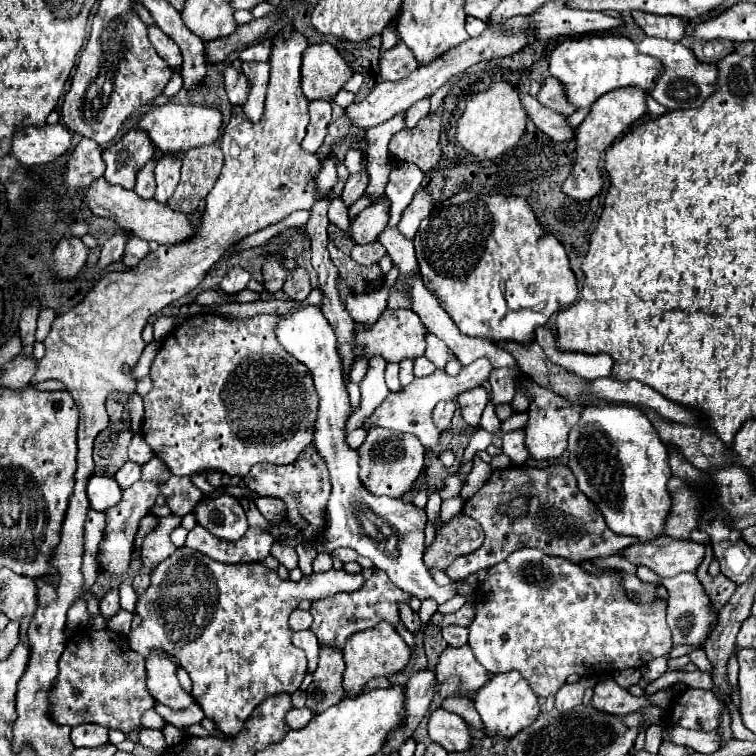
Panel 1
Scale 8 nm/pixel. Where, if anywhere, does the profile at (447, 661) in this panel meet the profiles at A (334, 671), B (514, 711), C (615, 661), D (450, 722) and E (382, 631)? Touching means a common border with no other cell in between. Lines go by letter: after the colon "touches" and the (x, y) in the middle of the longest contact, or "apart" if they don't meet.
A: apart
B: touches (460, 683)
C: touches (478, 661)
D: apart
E: apart

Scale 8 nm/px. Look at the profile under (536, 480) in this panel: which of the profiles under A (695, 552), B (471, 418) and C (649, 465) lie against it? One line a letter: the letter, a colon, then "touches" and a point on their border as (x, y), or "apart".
A: touches (628, 546)
B: apart
C: touches (597, 509)

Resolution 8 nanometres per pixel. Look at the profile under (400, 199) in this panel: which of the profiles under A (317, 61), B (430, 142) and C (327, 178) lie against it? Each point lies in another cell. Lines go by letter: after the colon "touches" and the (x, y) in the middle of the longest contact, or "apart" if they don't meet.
A: apart
B: touches (412, 163)
C: apart

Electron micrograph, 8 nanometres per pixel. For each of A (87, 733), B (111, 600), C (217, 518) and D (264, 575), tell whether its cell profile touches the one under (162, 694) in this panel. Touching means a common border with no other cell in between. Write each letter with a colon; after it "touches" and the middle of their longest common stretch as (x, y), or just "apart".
A: apart
B: apart
C: apart
D: touches (166, 653)

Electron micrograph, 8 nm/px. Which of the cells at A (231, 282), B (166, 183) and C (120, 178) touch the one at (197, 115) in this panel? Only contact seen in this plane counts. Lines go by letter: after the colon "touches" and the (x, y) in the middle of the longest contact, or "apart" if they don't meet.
A: apart
B: touches (173, 152)
C: touches (149, 137)

